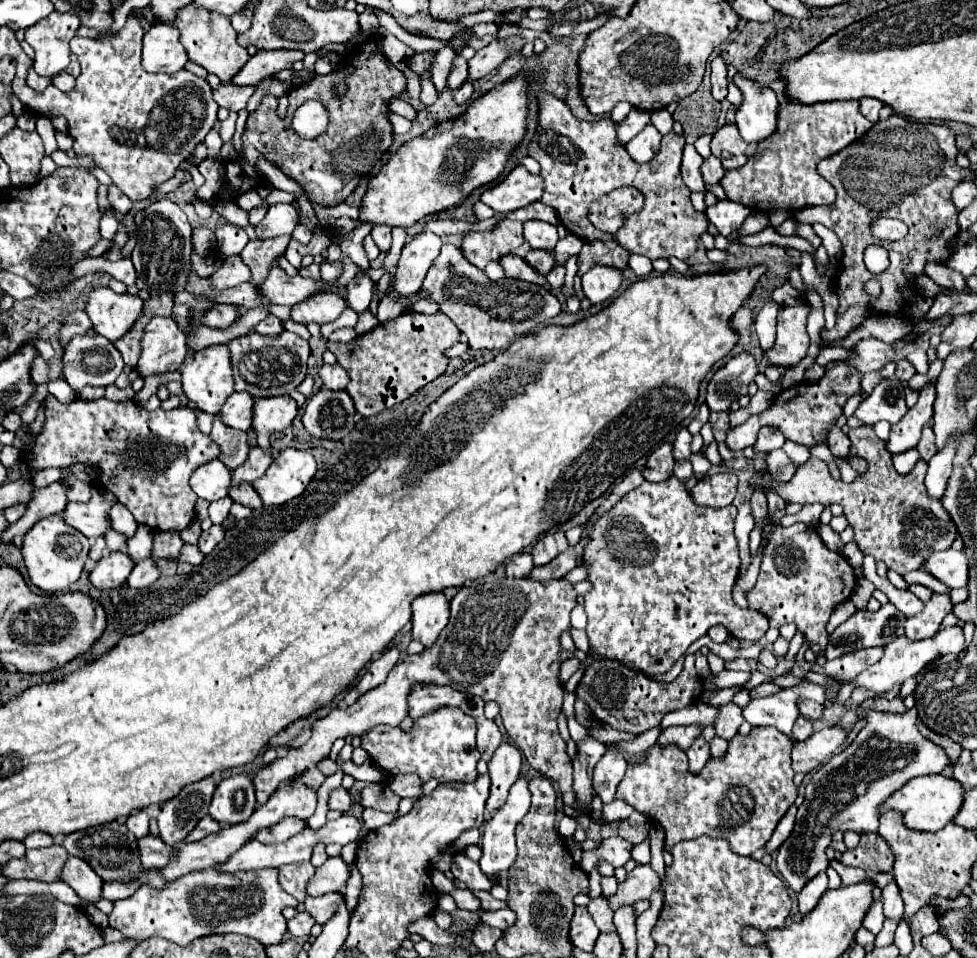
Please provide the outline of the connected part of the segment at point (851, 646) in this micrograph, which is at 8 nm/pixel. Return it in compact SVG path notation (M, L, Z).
M891 604L881 606L877 612L855 612L847 622L839 624L835 632L829 636L825 658L835 660L843 654L861 648L887 646L887 642L893 642L893 638L903 636L903 622L905 614L901 614Z

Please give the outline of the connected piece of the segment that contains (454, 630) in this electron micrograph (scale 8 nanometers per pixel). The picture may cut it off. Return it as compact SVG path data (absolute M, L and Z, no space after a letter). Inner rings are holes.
M493 578L493 580L479 580L473 584L467 584L459 588L459 592L451 600L451 618L447 628L441 632L437 642L427 648L425 652L417 656L407 656L403 664L397 664L387 680L369 690L365 696L361 696L353 706L349 708L335 708L325 718L315 720L311 726L311 738L303 746L289 748L287 756L277 758L273 764L263 766L259 772L253 774L253 784L257 790L257 804L265 804L271 794L277 790L277 786L289 782L291 778L303 774L317 762L325 760L331 752L331 746L337 738L347 736L361 736L369 732L373 726L387 724L387 726L399 726L401 720L407 716L407 696L413 684L437 684L437 686L451 686L453 690L461 690L467 694L477 694L483 698L483 702L497 702L499 714L503 718L503 726L509 732L509 738L517 744L517 748L523 752L531 768L545 774L547 778L553 778L553 782L559 786L559 792L563 794L565 806L577 810L577 798L571 784L571 758L565 752L565 740L559 736L557 730L557 716L563 704L563 688L559 686L559 634L563 630L569 630L569 614L573 606L577 604L577 594L573 586L565 580L549 580L549 582L535 582L529 578L511 580L511 578Z

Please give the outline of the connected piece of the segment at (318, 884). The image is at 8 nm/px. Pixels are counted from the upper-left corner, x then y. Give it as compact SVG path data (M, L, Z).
M327 858L323 866L315 868L315 874L307 886L307 896L321 896L327 892L343 890L347 878L349 878L347 864L341 858Z

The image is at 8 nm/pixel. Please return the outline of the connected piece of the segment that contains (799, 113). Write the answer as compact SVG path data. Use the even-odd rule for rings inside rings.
M787 100L787 104L779 106L777 134L759 142L753 158L749 158L745 166L725 172L719 184L729 200L757 212L797 212L805 206L833 204L835 190L817 174L817 164L825 156L837 154L841 148L855 142L871 126L873 122L859 112L859 102L819 102L815 106L803 106Z

